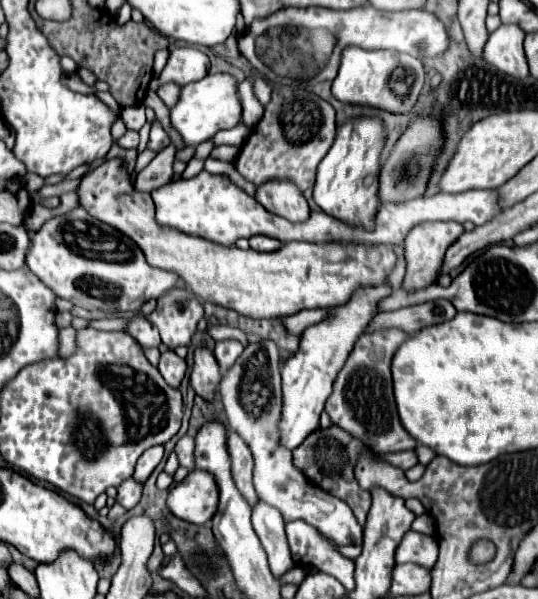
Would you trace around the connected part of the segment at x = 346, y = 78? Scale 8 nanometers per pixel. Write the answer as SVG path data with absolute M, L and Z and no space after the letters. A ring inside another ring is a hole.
M349 46L345 48L343 52L343 58L341 58L341 68L339 68L339 74L337 78L333 80L333 86L331 86L331 94L343 102L343 104L355 104L355 106L371 106L371 108L379 108L379 110L385 110L385 112L393 112L393 114L407 114L421 90L423 90L423 84L425 84L425 68L421 64L421 60L413 58L413 56L405 56L405 54L397 54L397 52L369 52L369 50L361 50L357 46ZM395 68L405 68L405 70L411 70L415 74L415 82L411 86L411 90L405 94L405 96L399 96L391 90L391 74Z

